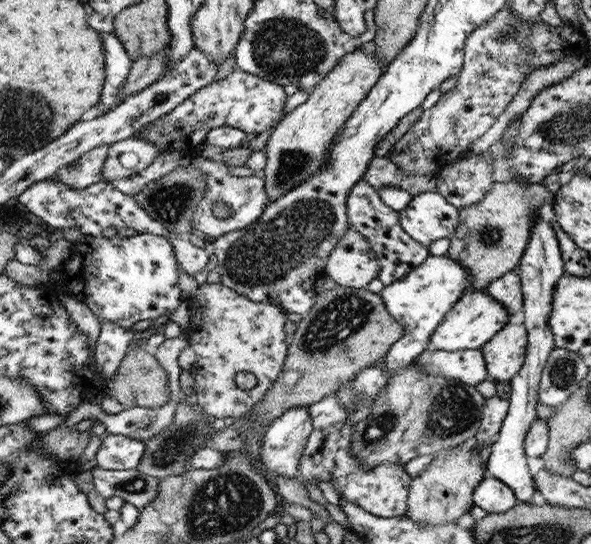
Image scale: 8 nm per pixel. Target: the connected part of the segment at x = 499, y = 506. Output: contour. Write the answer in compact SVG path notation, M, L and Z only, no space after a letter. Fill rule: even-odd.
M493 476L484 478L472 495L474 506L483 508L488 514L507 512L518 503L513 490Z

